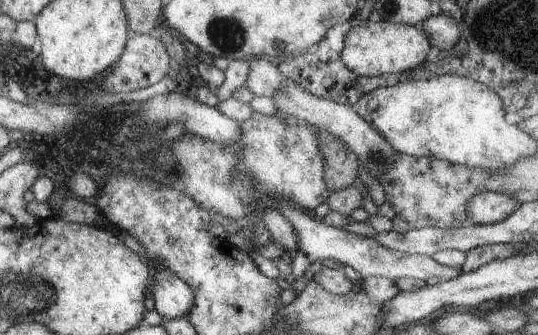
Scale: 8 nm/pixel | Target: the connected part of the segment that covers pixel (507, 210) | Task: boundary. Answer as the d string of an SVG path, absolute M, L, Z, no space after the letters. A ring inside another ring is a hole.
M482 191L467 204L470 224L489 225L508 218L519 206L519 201L506 193Z

